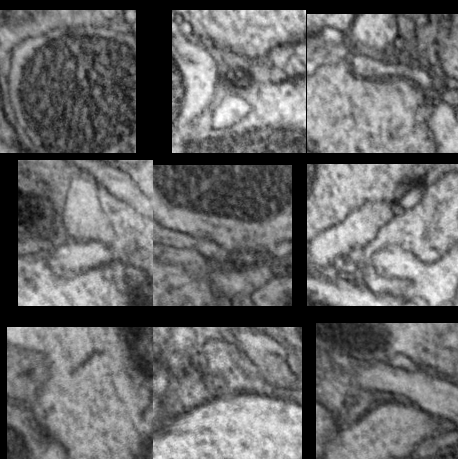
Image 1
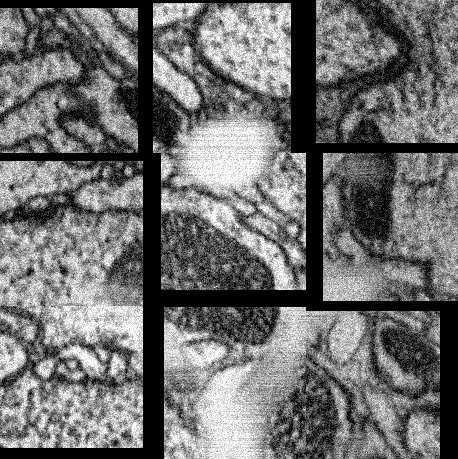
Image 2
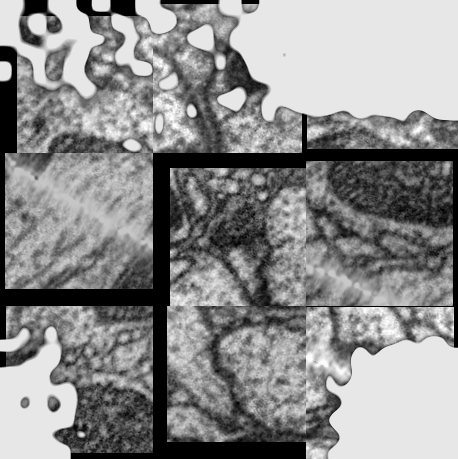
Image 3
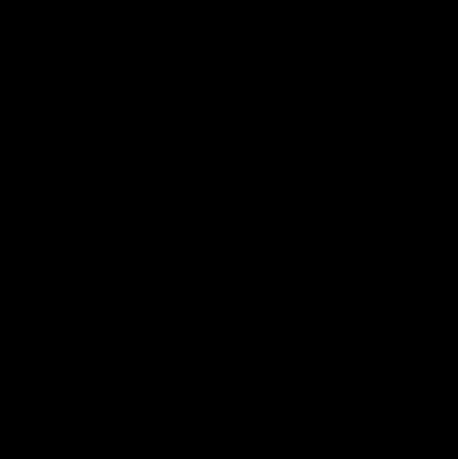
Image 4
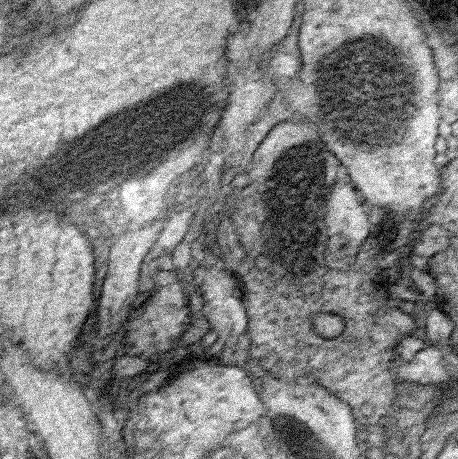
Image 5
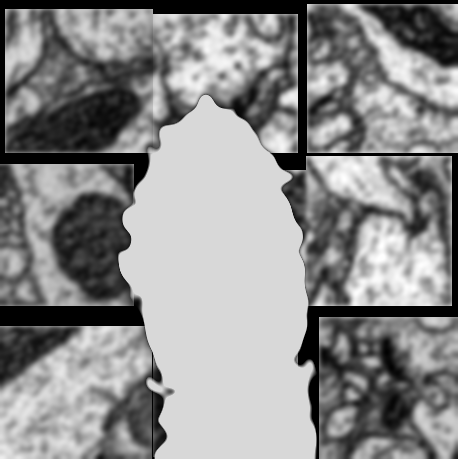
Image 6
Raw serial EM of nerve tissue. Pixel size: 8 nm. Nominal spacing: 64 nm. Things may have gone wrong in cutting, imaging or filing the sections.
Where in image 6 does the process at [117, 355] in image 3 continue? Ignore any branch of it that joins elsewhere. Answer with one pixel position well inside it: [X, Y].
[11, 263]

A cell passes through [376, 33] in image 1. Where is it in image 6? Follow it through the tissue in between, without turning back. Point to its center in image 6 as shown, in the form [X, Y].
[319, 135]

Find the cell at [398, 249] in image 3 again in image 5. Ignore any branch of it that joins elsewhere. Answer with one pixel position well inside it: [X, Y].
[232, 255]

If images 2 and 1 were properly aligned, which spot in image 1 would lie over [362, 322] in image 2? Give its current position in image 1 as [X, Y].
[72, 215]

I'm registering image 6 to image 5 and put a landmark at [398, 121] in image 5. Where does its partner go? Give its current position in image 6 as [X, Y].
[61, 223]

